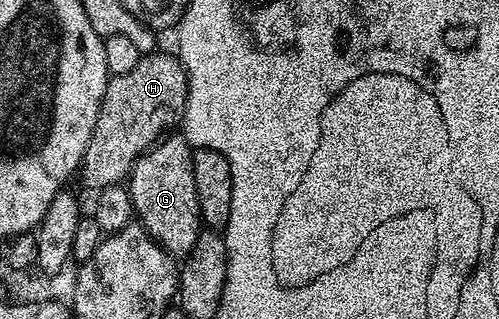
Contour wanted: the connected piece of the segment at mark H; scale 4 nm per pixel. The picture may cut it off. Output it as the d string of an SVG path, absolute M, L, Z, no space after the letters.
M157 50L142 55L131 72L110 77L95 120L95 132L79 167L79 179L90 192L124 183L137 159L180 123L185 109L188 74L180 59L169 54Z

